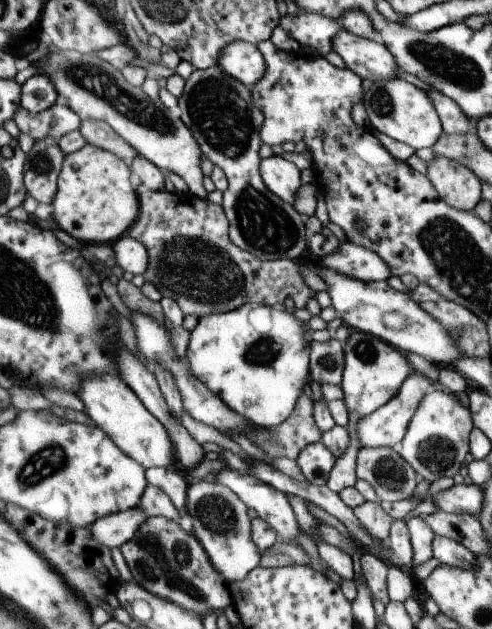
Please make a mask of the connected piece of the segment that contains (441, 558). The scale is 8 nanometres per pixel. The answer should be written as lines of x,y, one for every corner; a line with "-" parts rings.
433,535
431,550
432,557
436,558
440,564
446,564
453,568
467,570
475,562
475,555
472,552
469,552
458,542
444,536

